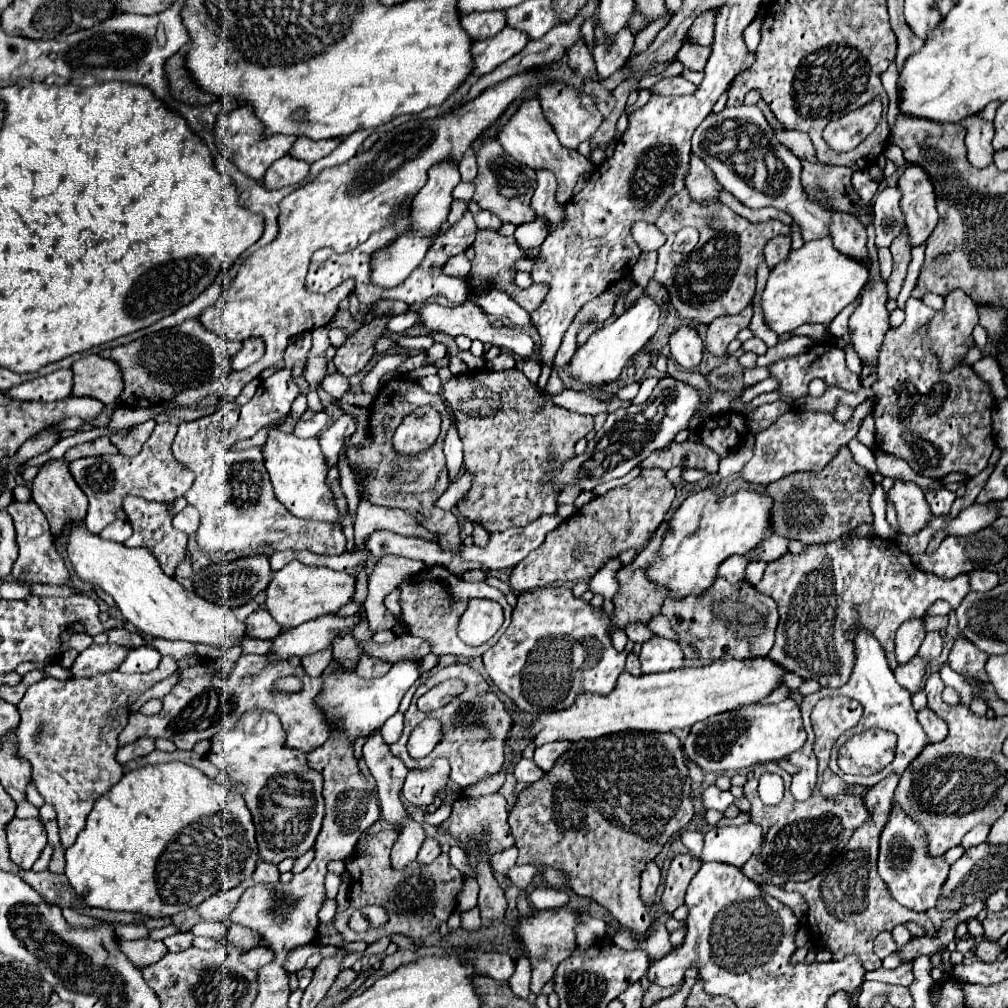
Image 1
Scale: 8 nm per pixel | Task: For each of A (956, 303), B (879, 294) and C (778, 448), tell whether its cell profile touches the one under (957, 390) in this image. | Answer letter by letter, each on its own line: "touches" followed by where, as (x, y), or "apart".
A: touches (932, 351)
B: touches (882, 343)
C: touches (873, 407)

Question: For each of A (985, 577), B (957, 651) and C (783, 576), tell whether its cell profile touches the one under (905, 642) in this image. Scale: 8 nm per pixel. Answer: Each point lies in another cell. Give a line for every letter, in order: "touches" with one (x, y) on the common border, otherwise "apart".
A: apart
B: apart
C: touches (895, 635)

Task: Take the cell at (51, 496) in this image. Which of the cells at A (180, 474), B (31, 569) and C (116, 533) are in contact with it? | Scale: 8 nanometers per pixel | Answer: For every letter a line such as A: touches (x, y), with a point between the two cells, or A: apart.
A: touches (81, 489)
B: touches (45, 517)
C: apart

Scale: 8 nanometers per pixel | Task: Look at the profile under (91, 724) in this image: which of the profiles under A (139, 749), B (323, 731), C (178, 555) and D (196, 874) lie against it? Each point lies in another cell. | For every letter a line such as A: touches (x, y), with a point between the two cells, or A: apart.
A: touches (116, 759)
B: touches (123, 730)
C: apart
D: touches (92, 807)

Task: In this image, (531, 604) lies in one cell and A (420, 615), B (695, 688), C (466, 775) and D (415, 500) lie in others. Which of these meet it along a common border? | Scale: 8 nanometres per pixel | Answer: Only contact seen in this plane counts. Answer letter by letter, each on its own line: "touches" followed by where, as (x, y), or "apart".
A: touches (499, 636)
B: touches (580, 695)
C: touches (488, 680)
D: apart

